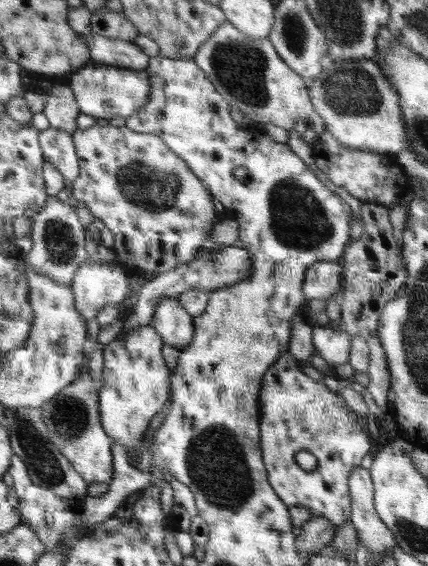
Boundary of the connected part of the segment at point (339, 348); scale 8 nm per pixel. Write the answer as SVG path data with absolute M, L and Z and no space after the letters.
M329 326L312 330L314 352L330 365L349 362L352 337L344 330L337 331Z

